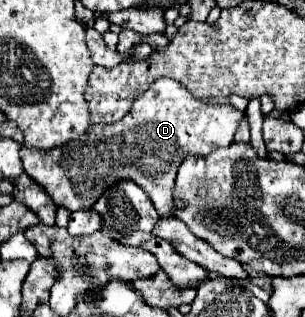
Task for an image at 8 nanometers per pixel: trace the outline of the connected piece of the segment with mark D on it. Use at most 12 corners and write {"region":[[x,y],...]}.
{"region":[[163,77],[117,123],[23,169],[59,207],[131,179],[171,217],[187,155],[227,147],[243,113]]}

